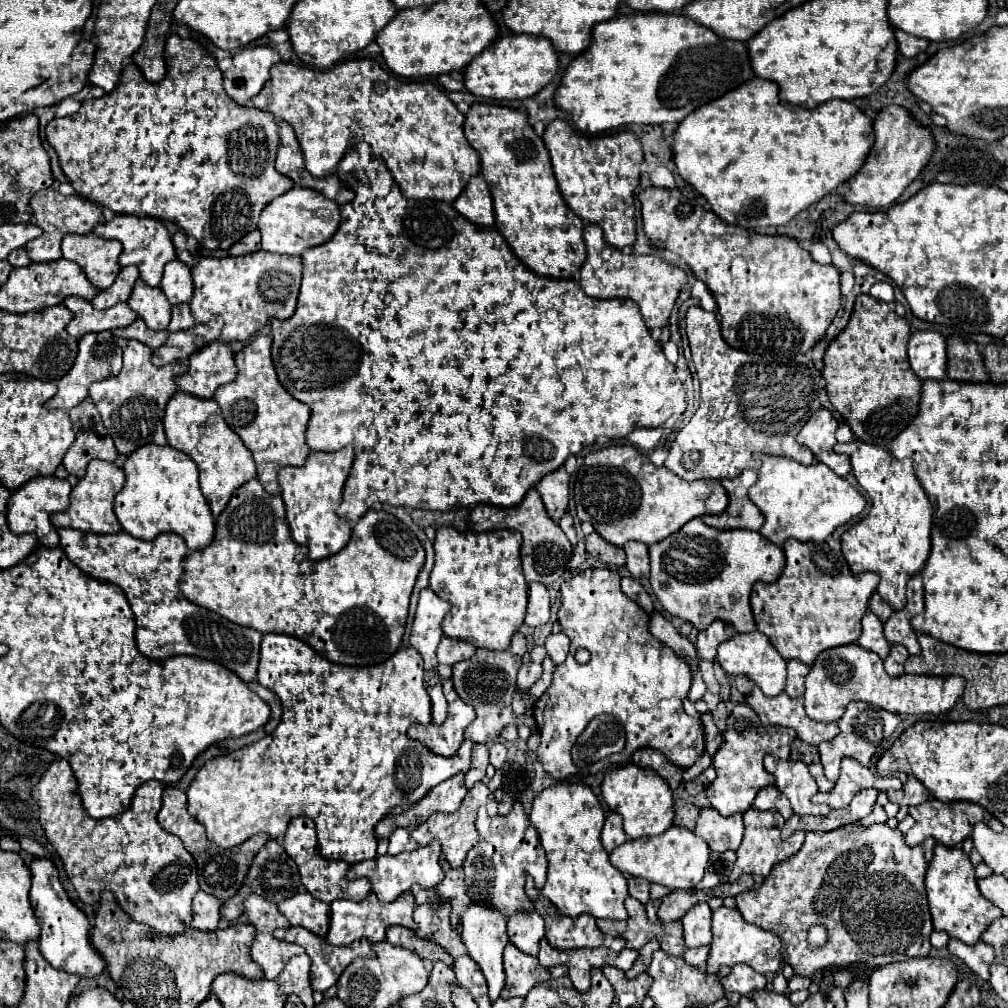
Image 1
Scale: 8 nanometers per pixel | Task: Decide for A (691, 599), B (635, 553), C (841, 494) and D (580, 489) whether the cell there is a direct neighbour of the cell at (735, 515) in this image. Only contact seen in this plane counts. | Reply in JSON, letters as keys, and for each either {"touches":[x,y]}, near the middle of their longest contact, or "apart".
{"A":{"touches":[726,529]},"B":"apart","C":{"touches":[754,503]},"D":{"touches":[726,504]}}

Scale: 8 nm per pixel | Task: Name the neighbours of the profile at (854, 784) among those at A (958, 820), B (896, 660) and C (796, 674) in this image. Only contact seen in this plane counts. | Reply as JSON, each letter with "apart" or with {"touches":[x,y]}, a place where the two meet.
{"A":"apart","B":"apart","C":"apart"}

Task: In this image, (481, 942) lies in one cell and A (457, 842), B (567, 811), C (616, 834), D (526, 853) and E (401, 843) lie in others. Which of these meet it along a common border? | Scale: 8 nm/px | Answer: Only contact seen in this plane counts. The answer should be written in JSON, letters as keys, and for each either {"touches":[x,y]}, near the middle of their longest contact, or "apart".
{"A":"apart","B":"apart","C":"apart","D":{"touches":[491,908]},"E":"apart"}

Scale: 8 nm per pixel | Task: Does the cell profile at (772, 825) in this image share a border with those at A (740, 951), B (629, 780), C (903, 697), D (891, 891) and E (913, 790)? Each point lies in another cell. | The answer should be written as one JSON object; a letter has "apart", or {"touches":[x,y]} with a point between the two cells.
{"A":"apart","B":"apart","C":"apart","D":{"touches":[787,857]},"E":"apart"}

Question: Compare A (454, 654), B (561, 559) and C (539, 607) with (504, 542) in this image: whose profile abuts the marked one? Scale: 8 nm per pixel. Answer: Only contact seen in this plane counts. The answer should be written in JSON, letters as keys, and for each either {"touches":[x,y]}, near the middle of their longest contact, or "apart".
{"A":{"touches":[461,639]},"B":{"touches":[520,544]},"C":{"touches":[527,602]}}

